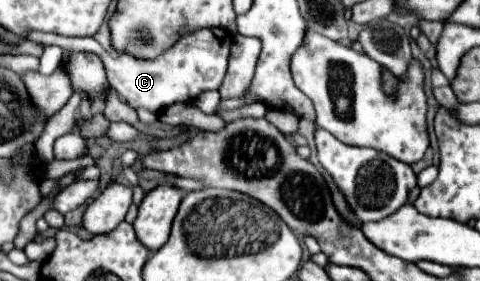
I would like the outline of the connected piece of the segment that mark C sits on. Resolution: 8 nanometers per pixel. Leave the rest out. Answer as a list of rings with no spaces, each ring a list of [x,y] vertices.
[[[214,27],[198,29],[198,31],[182,35],[176,41],[176,45],[168,47],[162,55],[158,55],[154,59],[134,57],[130,53],[110,57],[92,37],[73,38],[53,33],[30,31],[28,32],[28,39],[39,44],[57,45],[64,52],[98,53],[104,61],[110,87],[116,89],[118,95],[124,97],[130,107],[134,107],[134,109],[144,107],[152,113],[158,113],[158,111],[162,111],[162,109],[166,109],[174,103],[194,101],[200,93],[210,91],[210,89],[218,89],[222,79],[224,79],[226,67],[228,67],[228,53],[230,53],[230,45],[232,45],[230,33],[226,33],[224,29],[214,29]]]

